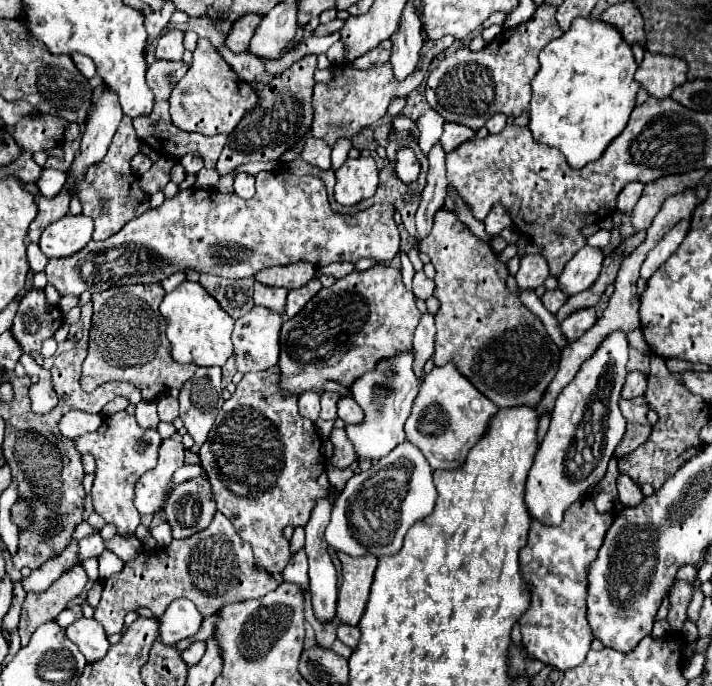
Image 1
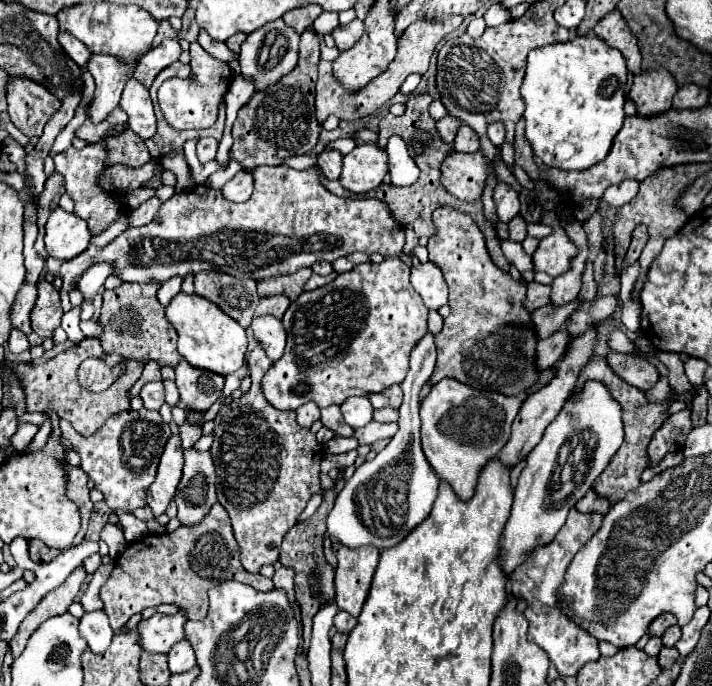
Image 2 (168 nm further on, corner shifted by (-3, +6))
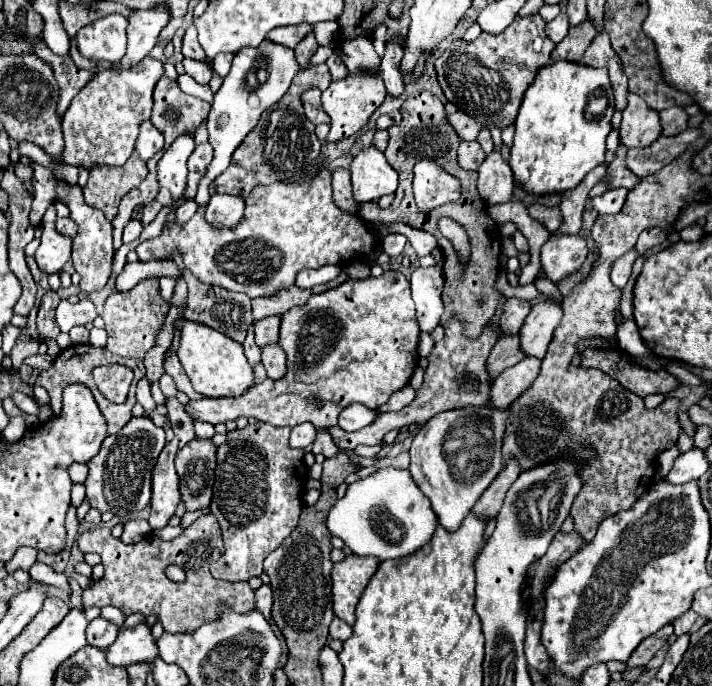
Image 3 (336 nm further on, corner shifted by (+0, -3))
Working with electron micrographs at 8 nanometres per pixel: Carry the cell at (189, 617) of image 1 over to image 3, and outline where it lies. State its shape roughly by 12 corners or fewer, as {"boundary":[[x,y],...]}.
{"boundary":[[147,624],[121,630],[105,648],[107,664],[153,662],[157,642]]}

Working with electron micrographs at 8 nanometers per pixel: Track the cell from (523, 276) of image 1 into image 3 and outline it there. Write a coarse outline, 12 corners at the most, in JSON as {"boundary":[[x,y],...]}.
{"boundary":[[553,234],[541,246],[541,268],[559,282],[581,268],[587,242]]}

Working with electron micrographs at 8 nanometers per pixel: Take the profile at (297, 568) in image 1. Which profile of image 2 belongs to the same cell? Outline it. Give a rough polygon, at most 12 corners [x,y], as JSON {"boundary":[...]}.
{"boundary":[[282,567],[272,577],[276,589],[294,591],[294,569]]}

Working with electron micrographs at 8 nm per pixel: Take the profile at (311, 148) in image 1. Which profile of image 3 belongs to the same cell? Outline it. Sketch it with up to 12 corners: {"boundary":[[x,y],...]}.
{"boundary":[[349,170],[333,172],[333,200],[343,212],[359,212]]}

